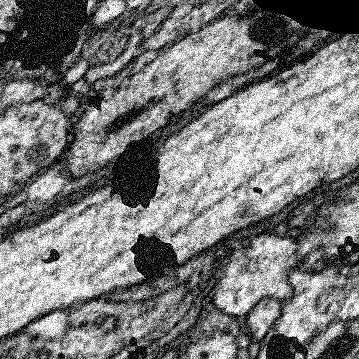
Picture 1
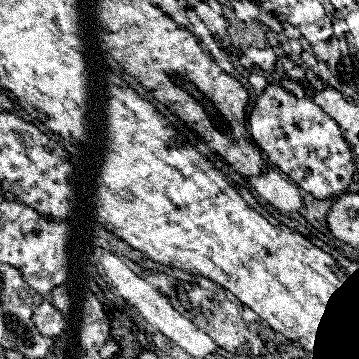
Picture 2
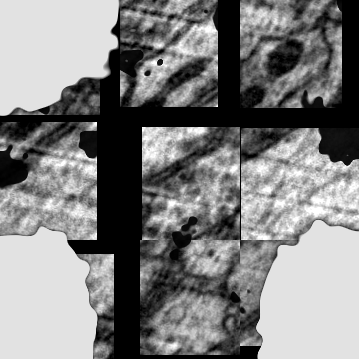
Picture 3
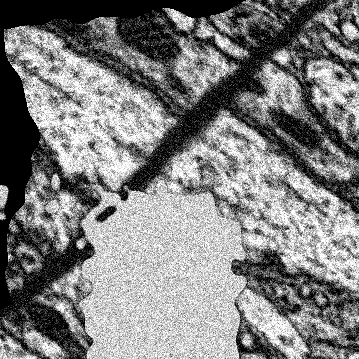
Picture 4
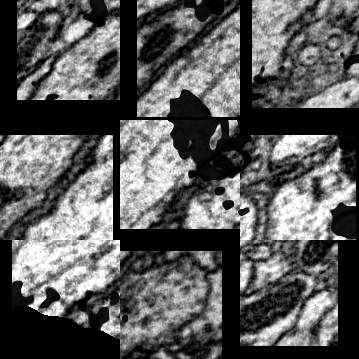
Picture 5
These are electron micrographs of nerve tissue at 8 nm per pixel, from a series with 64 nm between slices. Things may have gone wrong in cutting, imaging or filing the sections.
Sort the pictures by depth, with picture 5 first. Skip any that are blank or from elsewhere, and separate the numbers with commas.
5, 4, 3, 2, 1

